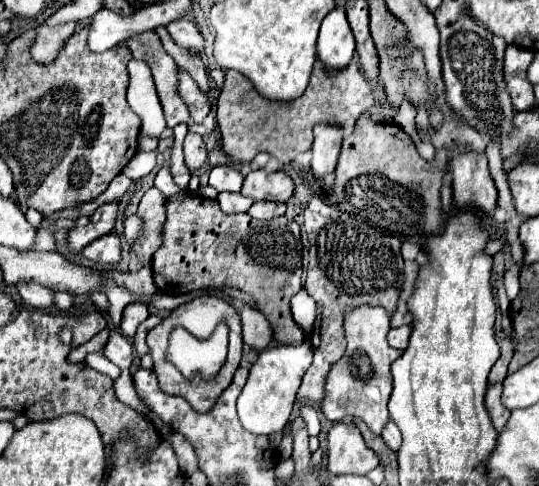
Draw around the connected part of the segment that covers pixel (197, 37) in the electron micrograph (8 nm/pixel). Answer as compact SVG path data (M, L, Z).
M177 19L167 25L167 31L179 47L185 47L187 51L193 51L193 53L203 53L205 39L193 21Z

